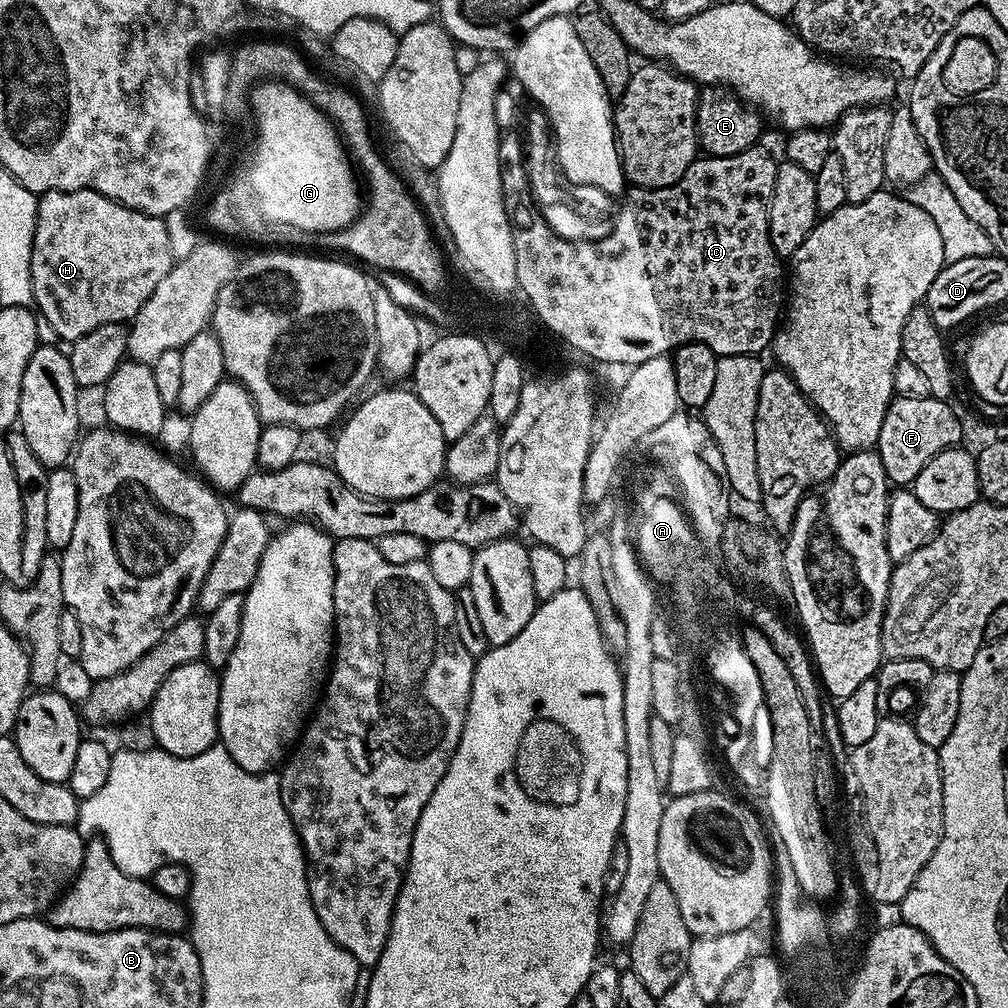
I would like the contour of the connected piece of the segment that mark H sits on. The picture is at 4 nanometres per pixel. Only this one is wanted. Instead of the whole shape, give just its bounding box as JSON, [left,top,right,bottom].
[30,188,174,342]

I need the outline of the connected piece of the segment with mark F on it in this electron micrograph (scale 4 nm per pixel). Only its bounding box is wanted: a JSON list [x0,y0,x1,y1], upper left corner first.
[875,395,964,486]

